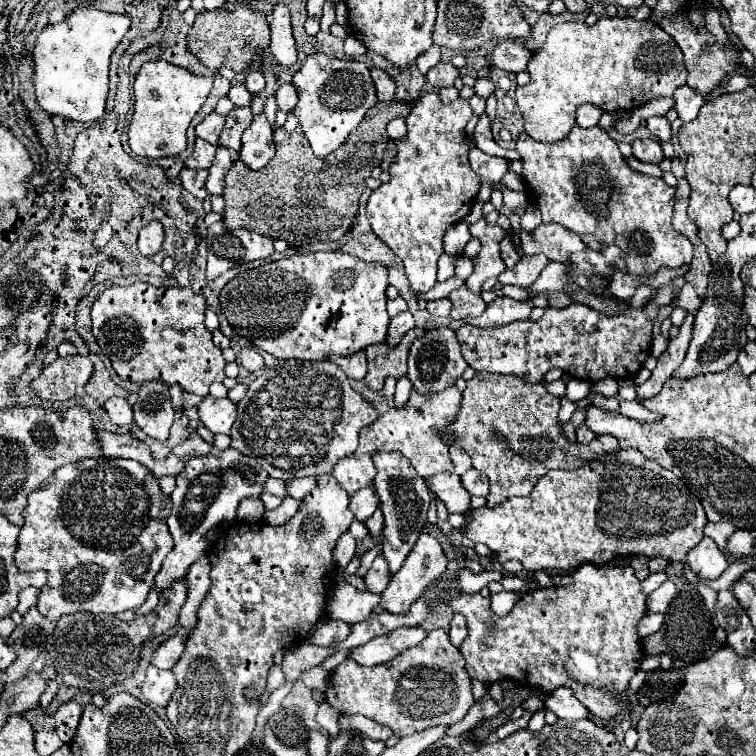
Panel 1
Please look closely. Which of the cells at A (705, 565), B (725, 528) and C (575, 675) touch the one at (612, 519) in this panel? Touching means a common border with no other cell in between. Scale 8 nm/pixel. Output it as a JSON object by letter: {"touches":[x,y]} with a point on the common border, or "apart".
{"A":{"touches":[693,548]},"B":{"touches":[702,529]},"C":{"touches":[575,571]}}

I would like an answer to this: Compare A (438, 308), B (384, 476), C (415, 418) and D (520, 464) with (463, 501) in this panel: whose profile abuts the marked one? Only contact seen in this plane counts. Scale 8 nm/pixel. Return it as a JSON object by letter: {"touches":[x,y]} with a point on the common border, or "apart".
{"A":"apart","B":{"touches":[428,486]},"C":{"touches":[443,472]},"D":"apart"}

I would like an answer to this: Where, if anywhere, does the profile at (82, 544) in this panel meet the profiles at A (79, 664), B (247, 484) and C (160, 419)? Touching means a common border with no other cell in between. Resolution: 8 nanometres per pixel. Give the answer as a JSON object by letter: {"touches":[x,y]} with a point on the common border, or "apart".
{"A":{"touches":[88,612]},"B":{"touches":[172,540]},"C":"apart"}

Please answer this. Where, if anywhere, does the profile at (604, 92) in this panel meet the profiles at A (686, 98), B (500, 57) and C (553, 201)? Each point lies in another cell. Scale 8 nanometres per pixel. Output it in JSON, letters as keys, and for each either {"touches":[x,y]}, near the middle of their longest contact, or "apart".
{"A":{"touches":[677,88]},"B":{"touches":[529,60]},"C":{"touches":[548,142]}}

